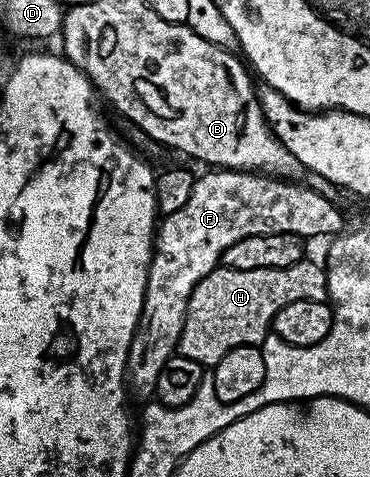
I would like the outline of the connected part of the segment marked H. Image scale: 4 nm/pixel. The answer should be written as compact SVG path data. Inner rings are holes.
M310 260L289 268L217 268L209 272L189 296L183 325L185 355L204 368L214 368L225 352L242 346L259 346L265 341L272 333L274 318L287 304L294 301L326 302L328 298L326 269Z

